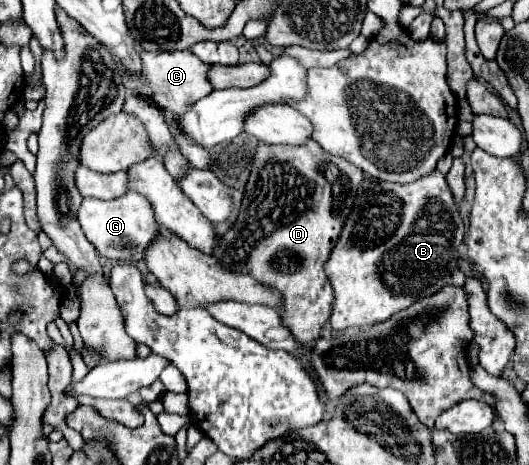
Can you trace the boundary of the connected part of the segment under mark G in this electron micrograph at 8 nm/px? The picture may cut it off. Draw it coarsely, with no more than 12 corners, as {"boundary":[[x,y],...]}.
{"boundary":[[85,197],[79,223],[99,255],[139,263],[159,237],[151,203]]}

